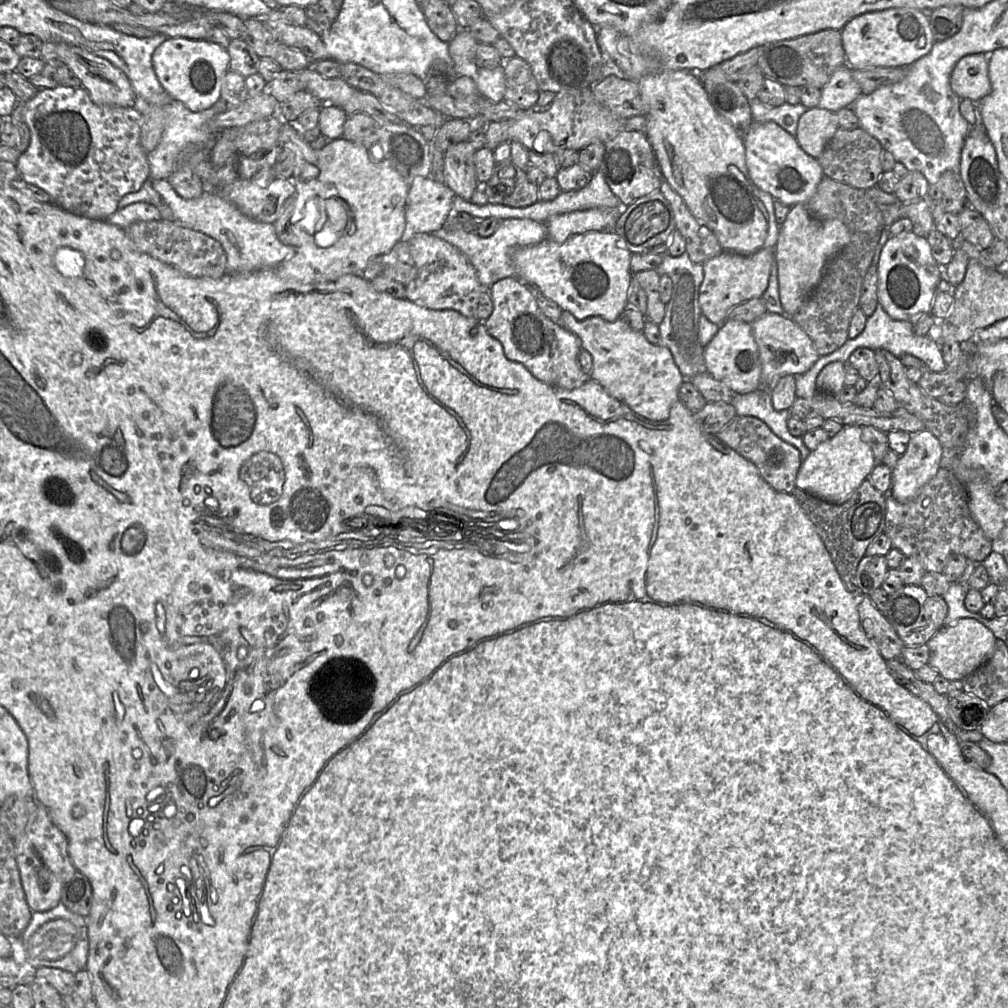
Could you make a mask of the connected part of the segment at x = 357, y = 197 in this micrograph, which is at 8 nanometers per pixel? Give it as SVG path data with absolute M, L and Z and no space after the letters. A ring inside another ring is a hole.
M284 121L279 132L280 147L287 147L294 153L294 170L291 181L295 192L284 203L283 207L292 211L285 230L298 237L294 255L284 260L275 269L281 277L300 282L334 281L347 274L361 274L369 262L389 252L400 240L404 239L408 228L405 212L409 186L402 176L387 160L376 161L370 151L361 143L349 141L343 137L329 141L319 150L312 149L302 137L302 131L295 125ZM340 198L348 212L348 222L337 240L330 246L322 246L317 235L323 234L326 221L325 199Z

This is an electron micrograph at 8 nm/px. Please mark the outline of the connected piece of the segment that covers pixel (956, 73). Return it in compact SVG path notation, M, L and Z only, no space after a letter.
M983 53L962 57L954 66L950 86L960 98L978 103L991 92L988 76L988 60Z

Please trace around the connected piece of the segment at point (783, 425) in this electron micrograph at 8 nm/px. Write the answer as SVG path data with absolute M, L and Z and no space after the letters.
M757 389L747 394L736 393L731 401L737 416L753 416L762 420L782 440L800 451L801 460L805 460L811 452L804 444L802 437L794 437L789 433L787 420L790 410L775 410L772 406L771 392Z

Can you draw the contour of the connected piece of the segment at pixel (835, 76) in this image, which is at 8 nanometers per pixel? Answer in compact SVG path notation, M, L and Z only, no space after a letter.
M845 64L835 70L822 88L817 107L835 113L851 106L860 95L861 89L852 77L852 69Z

